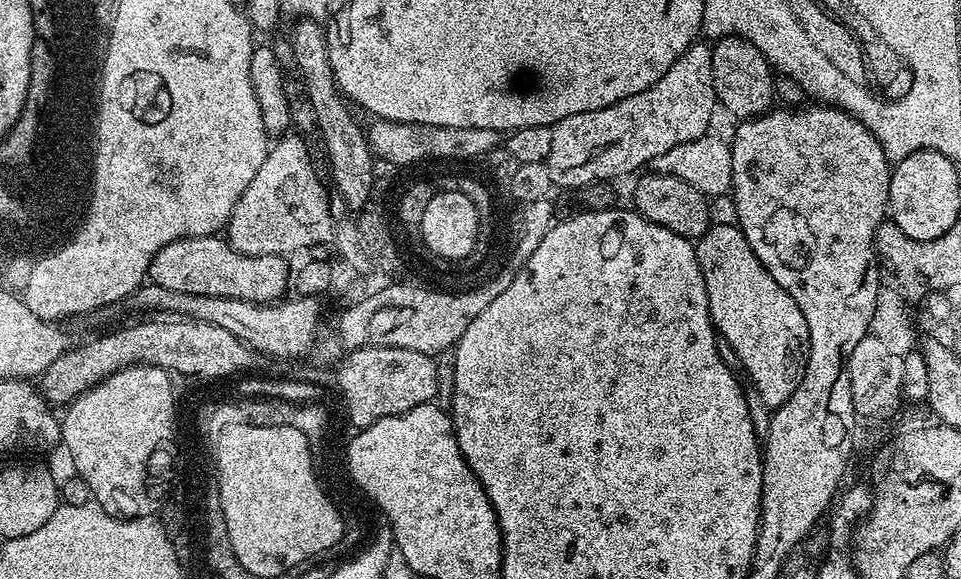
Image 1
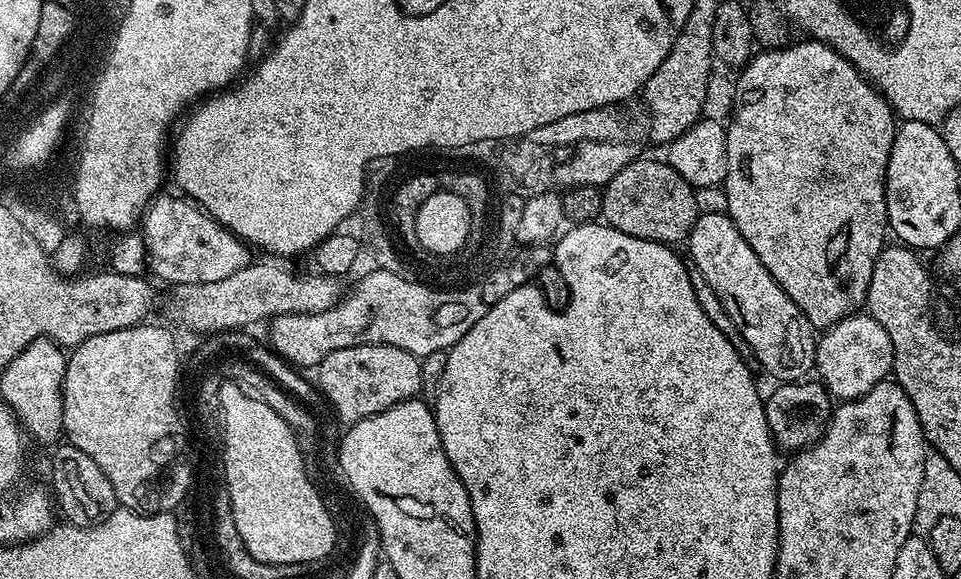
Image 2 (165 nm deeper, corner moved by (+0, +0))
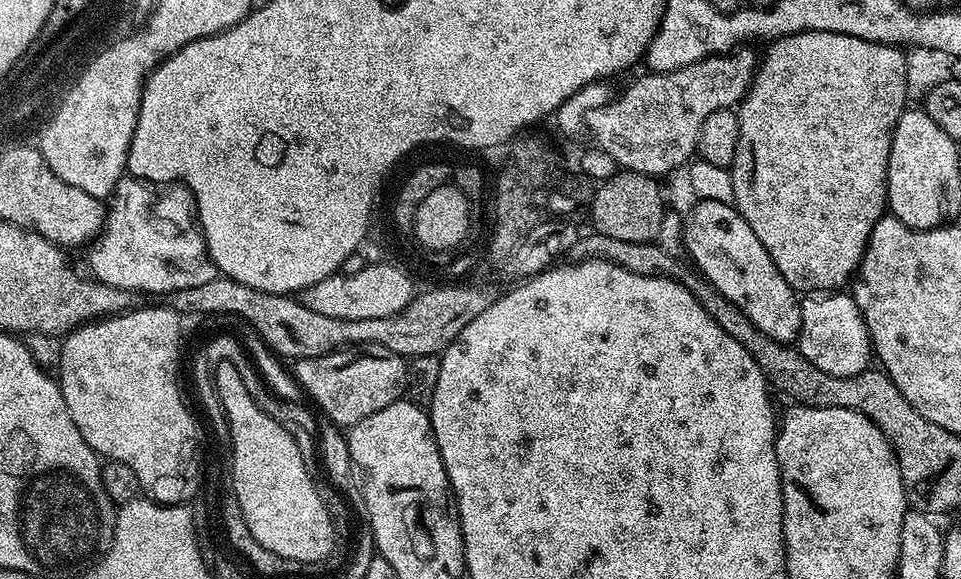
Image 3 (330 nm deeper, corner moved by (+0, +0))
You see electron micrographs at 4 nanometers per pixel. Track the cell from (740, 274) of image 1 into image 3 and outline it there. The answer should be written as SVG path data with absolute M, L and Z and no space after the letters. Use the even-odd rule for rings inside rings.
M696 200L684 224L684 248L697 272L708 279L722 295L730 298L762 334L779 344L791 345L800 334L800 305L797 293L778 274L778 266L758 242L754 230L732 204Z

